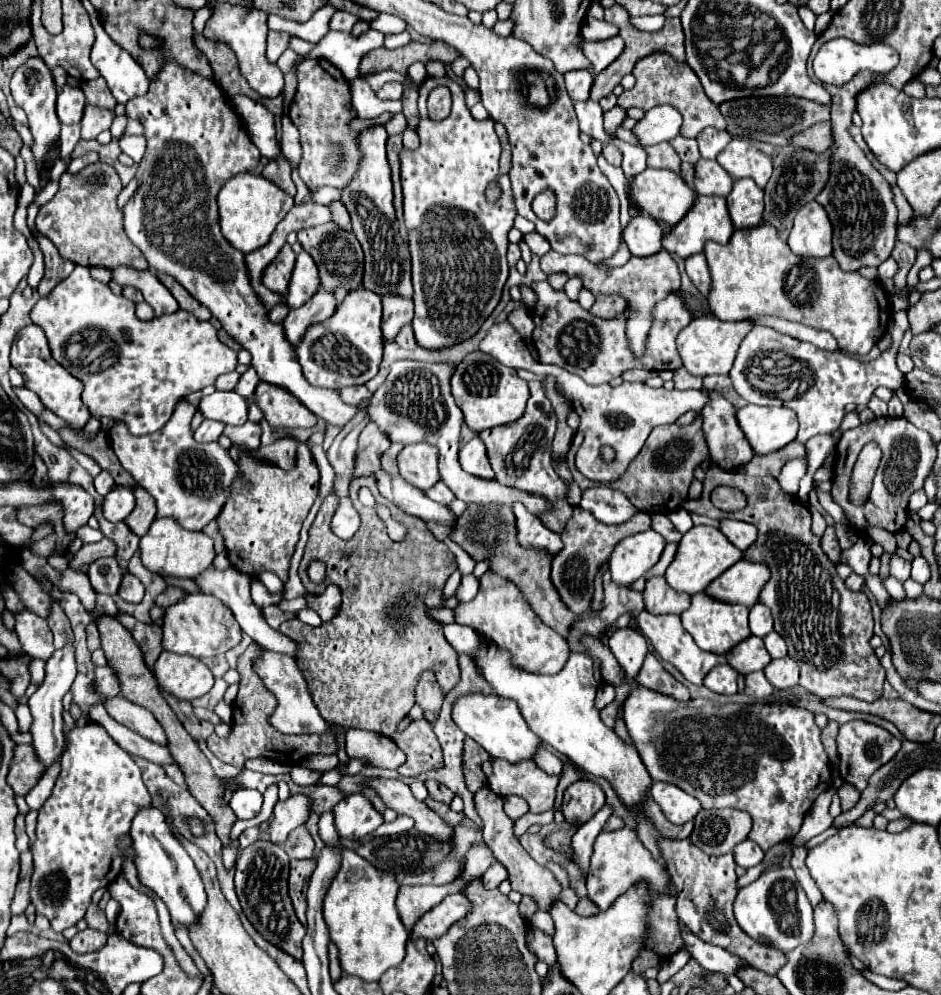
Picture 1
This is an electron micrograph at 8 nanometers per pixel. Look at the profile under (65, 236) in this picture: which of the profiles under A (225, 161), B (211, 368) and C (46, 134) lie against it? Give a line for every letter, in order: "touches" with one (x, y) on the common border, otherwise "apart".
A: touches (133, 242)
B: touches (82, 265)
C: apart

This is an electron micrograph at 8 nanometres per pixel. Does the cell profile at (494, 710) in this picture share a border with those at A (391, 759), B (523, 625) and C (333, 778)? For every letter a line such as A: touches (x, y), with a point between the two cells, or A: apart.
A: apart
B: apart
C: apart

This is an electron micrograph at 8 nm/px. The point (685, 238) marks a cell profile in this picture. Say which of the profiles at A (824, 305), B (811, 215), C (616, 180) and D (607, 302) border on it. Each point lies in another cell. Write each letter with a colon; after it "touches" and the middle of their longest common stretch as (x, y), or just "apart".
A: touches (717, 242)
B: apart
C: apart
D: apart

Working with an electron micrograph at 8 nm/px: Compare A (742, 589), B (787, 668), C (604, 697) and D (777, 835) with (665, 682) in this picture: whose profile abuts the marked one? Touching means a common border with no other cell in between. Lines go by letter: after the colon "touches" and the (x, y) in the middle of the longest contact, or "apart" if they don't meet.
A: apart
B: apart
C: apart
D: touches (660, 692)

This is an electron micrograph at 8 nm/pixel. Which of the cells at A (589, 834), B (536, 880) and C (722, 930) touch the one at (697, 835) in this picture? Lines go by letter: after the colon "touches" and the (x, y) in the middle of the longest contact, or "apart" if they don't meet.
A: apart
B: apart
C: touches (706, 852)

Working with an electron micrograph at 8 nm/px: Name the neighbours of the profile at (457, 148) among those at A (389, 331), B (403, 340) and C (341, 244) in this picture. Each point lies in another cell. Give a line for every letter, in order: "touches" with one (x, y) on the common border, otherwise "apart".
A: touches (413, 310)
B: touches (413, 332)
C: apart

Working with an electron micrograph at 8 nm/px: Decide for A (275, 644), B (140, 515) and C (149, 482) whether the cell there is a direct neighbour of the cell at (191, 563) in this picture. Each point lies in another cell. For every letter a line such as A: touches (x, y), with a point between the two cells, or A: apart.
A: touches (202, 572)
B: touches (149, 527)
C: touches (178, 524)

